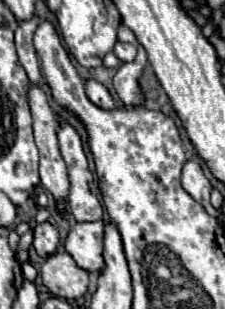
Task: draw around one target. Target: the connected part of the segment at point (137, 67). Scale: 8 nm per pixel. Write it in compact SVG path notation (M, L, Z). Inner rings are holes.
M140 47L140 53L134 61L124 63L116 75L114 75L114 89L118 93L118 97L122 99L124 105L132 105L132 107L140 107L146 99L140 87L140 81L144 77L144 67L146 67L146 53Z

